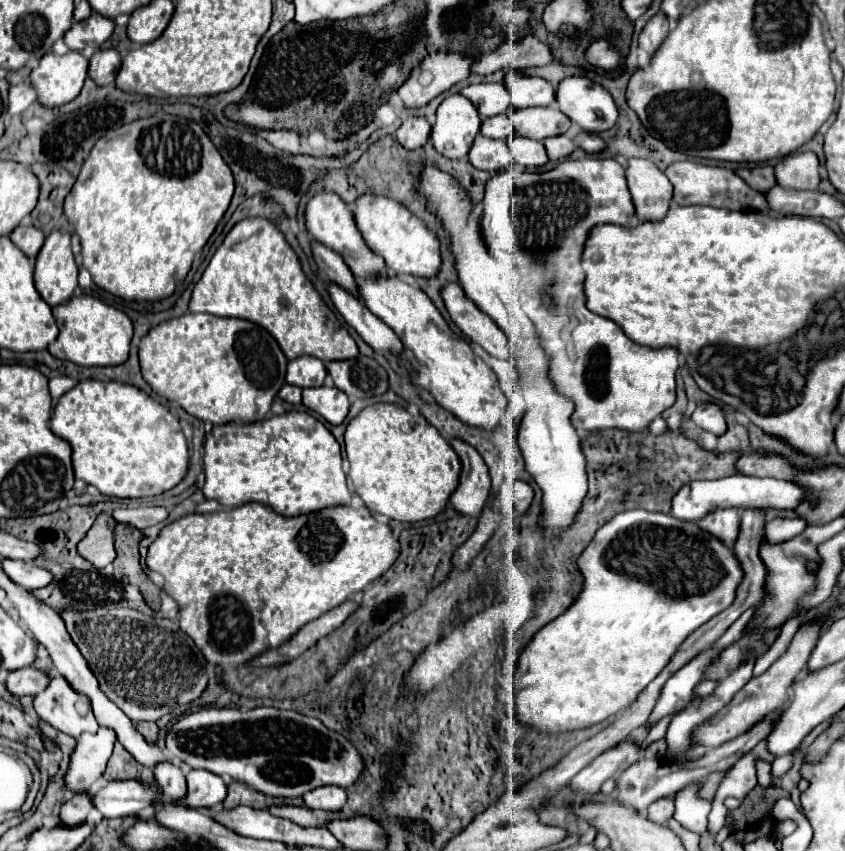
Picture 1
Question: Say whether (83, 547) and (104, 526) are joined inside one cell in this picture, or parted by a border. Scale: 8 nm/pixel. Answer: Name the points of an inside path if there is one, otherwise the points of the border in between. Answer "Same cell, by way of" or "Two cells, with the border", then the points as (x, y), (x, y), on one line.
Same cell, by way of (94, 537)

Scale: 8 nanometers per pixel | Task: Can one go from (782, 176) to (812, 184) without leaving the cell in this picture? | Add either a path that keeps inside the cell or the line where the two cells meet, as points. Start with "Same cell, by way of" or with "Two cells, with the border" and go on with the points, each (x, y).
Same cell, by way of (797, 181)

